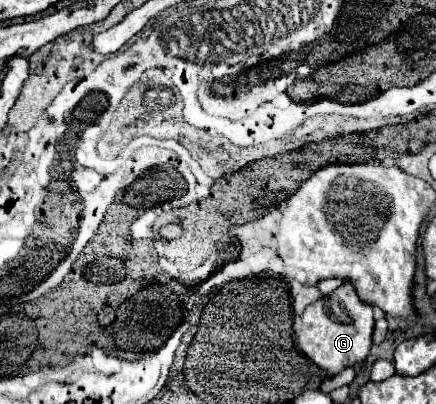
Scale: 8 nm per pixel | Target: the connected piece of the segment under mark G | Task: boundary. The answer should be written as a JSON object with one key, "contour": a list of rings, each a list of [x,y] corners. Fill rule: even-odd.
{"contour":[[[344,282],[330,296],[312,302],[304,310],[298,332],[298,350],[306,354],[322,370],[338,374],[346,366],[356,366],[368,356],[372,346],[372,330],[374,330],[372,306],[358,298],[356,288],[350,282]]]}

